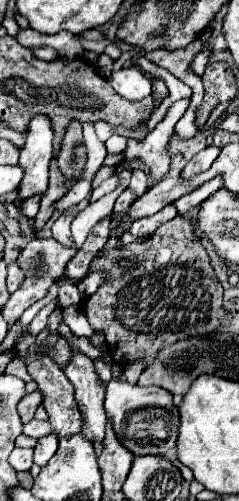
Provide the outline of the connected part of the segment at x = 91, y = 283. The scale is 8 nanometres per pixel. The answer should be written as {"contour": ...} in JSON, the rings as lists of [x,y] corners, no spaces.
{"contour":[[[97,270],[97,272],[91,272],[87,278],[83,278],[77,286],[79,286],[79,290],[81,290],[81,296],[89,296],[89,294],[93,294],[105,280],[109,278],[109,272],[105,272],[105,270]]]}

